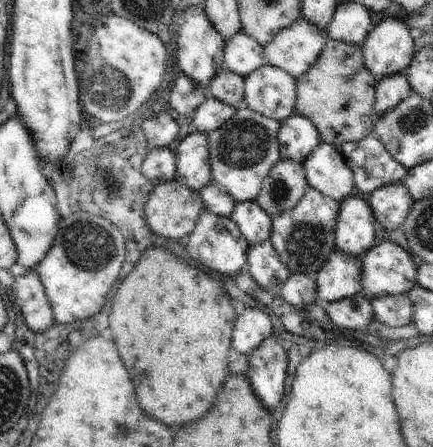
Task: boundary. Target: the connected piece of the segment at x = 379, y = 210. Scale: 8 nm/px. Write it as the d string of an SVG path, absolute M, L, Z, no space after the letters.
M402 182L380 187L368 199L380 231L400 228L415 202Z

